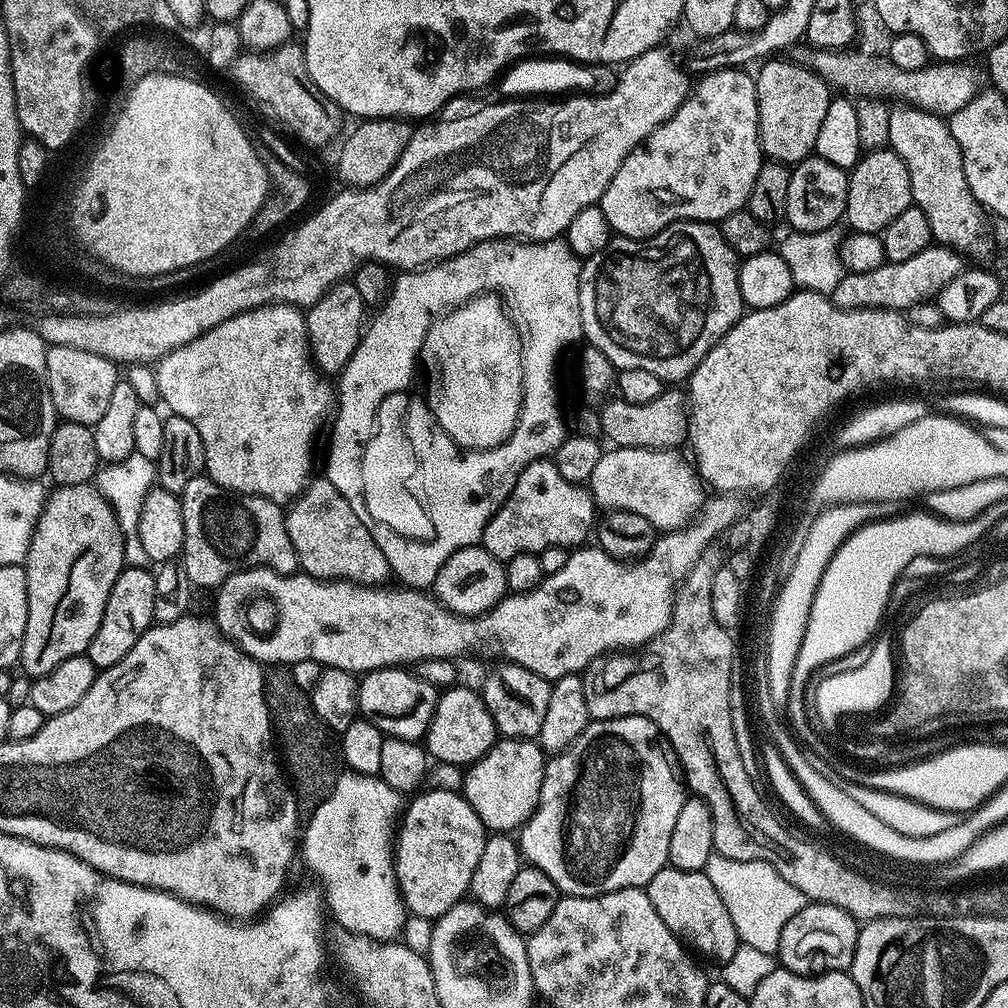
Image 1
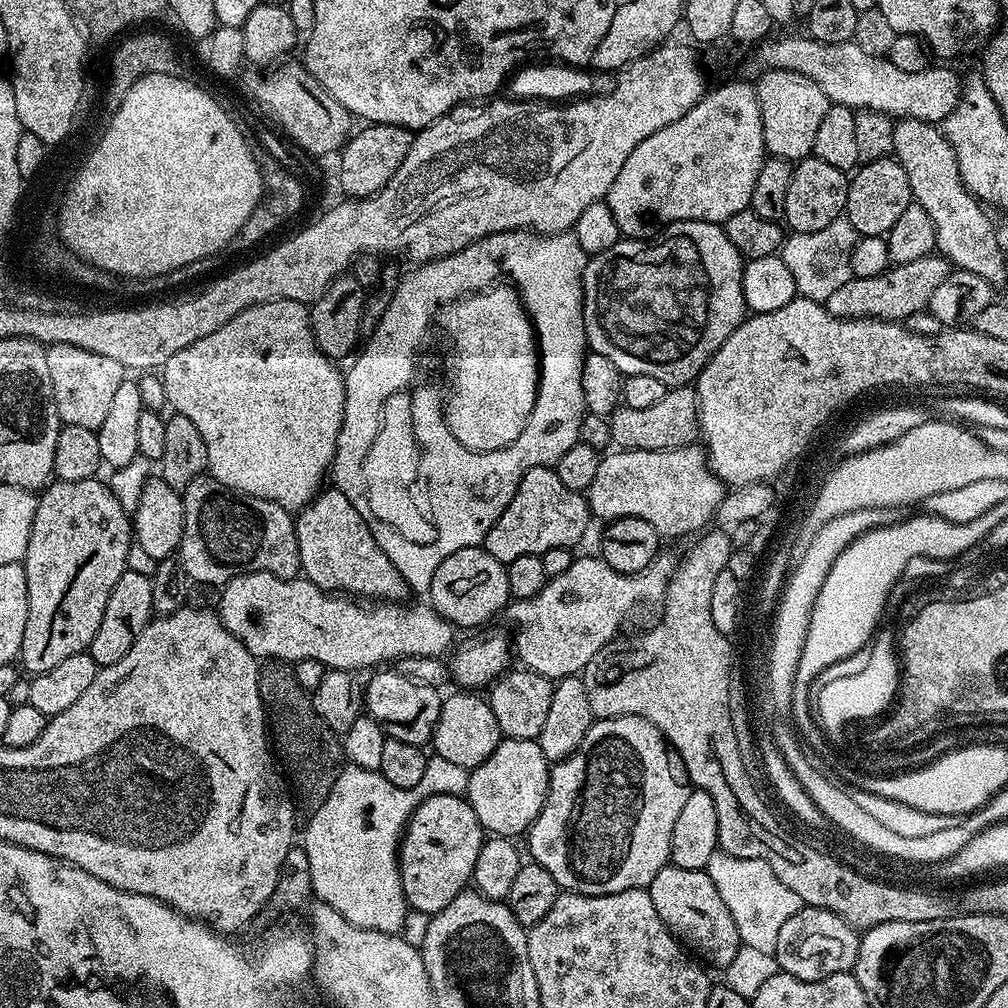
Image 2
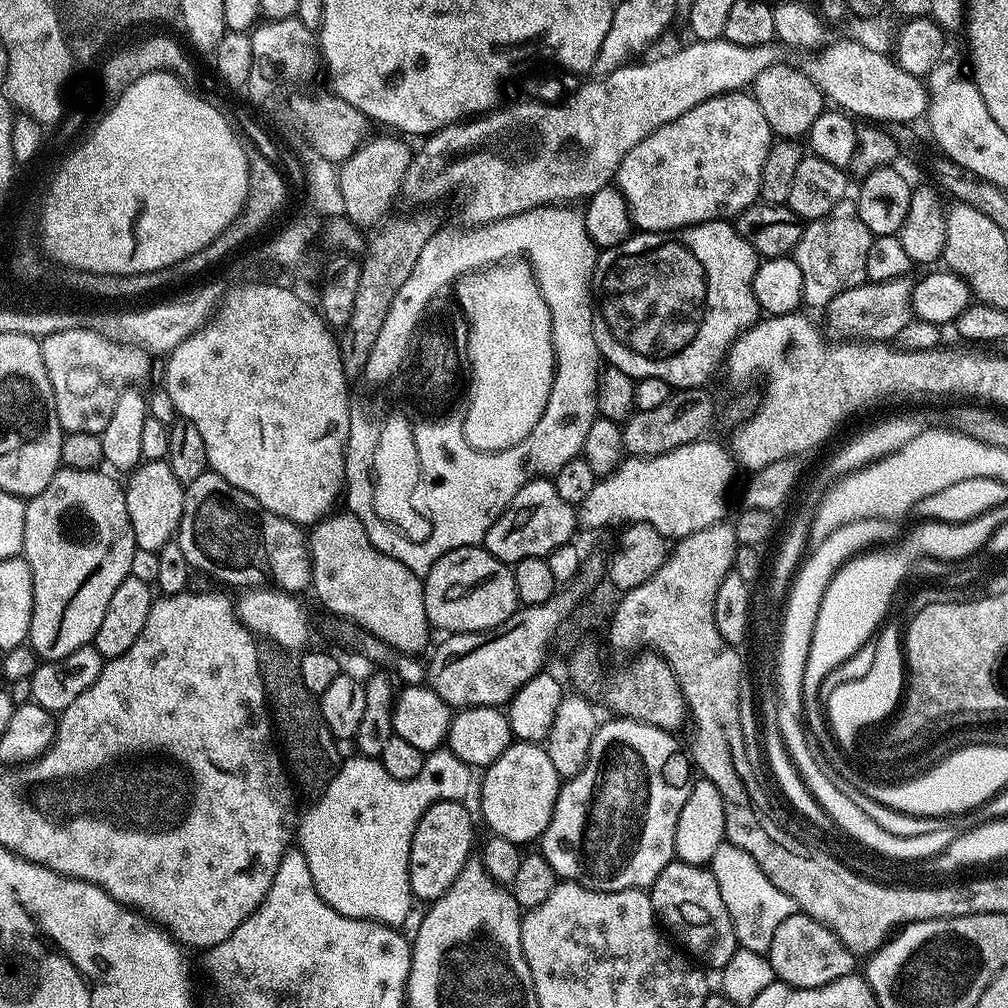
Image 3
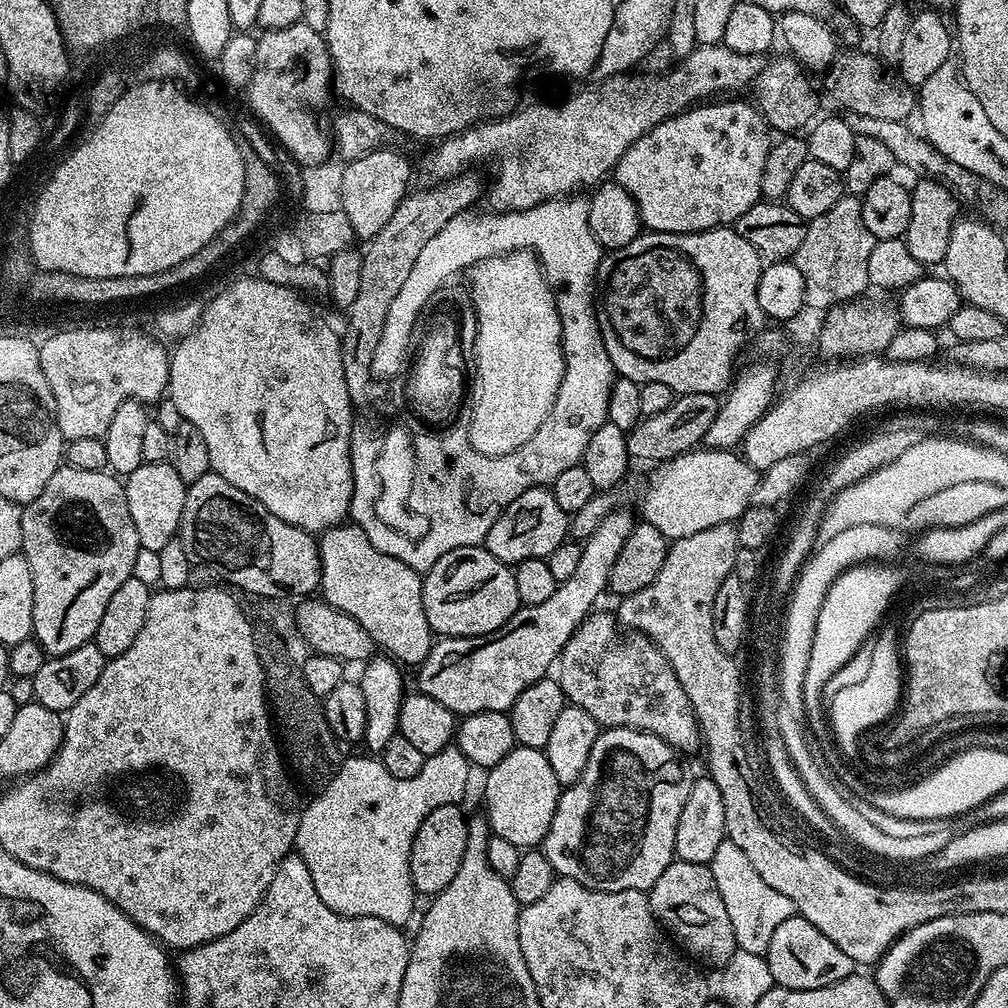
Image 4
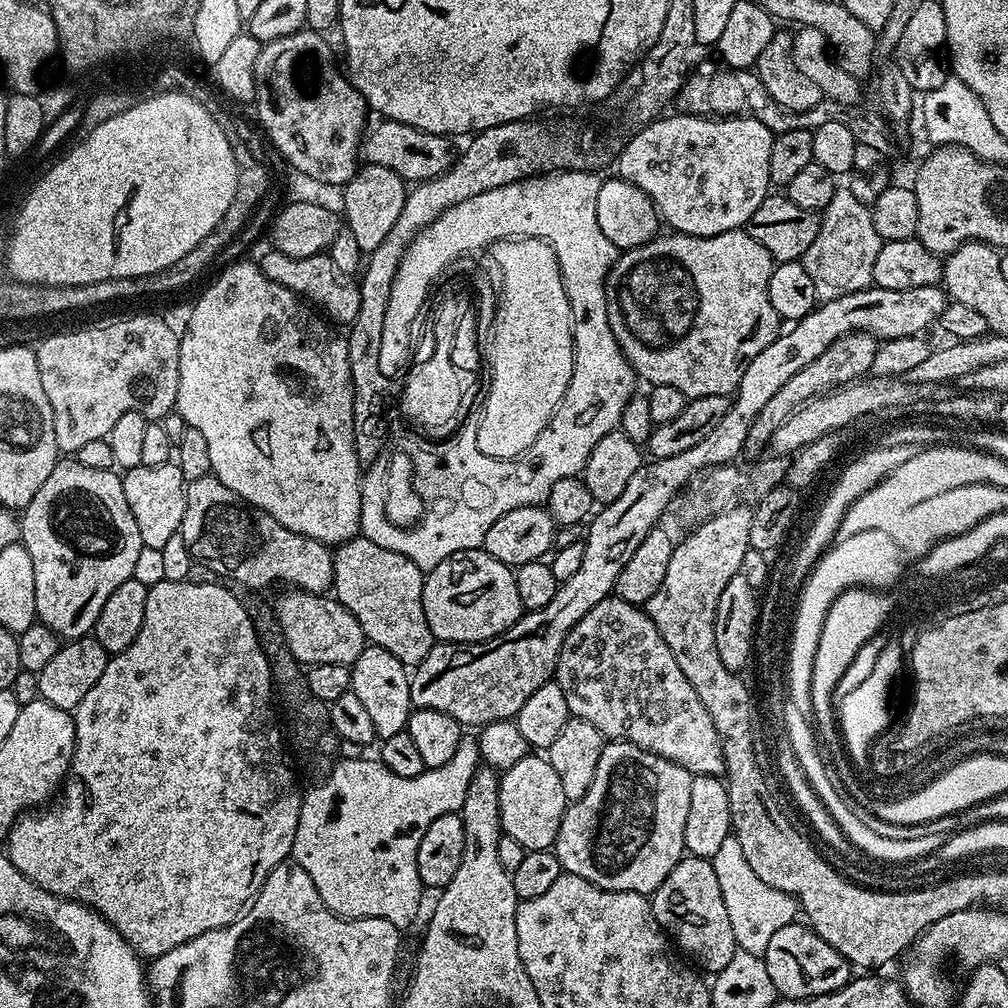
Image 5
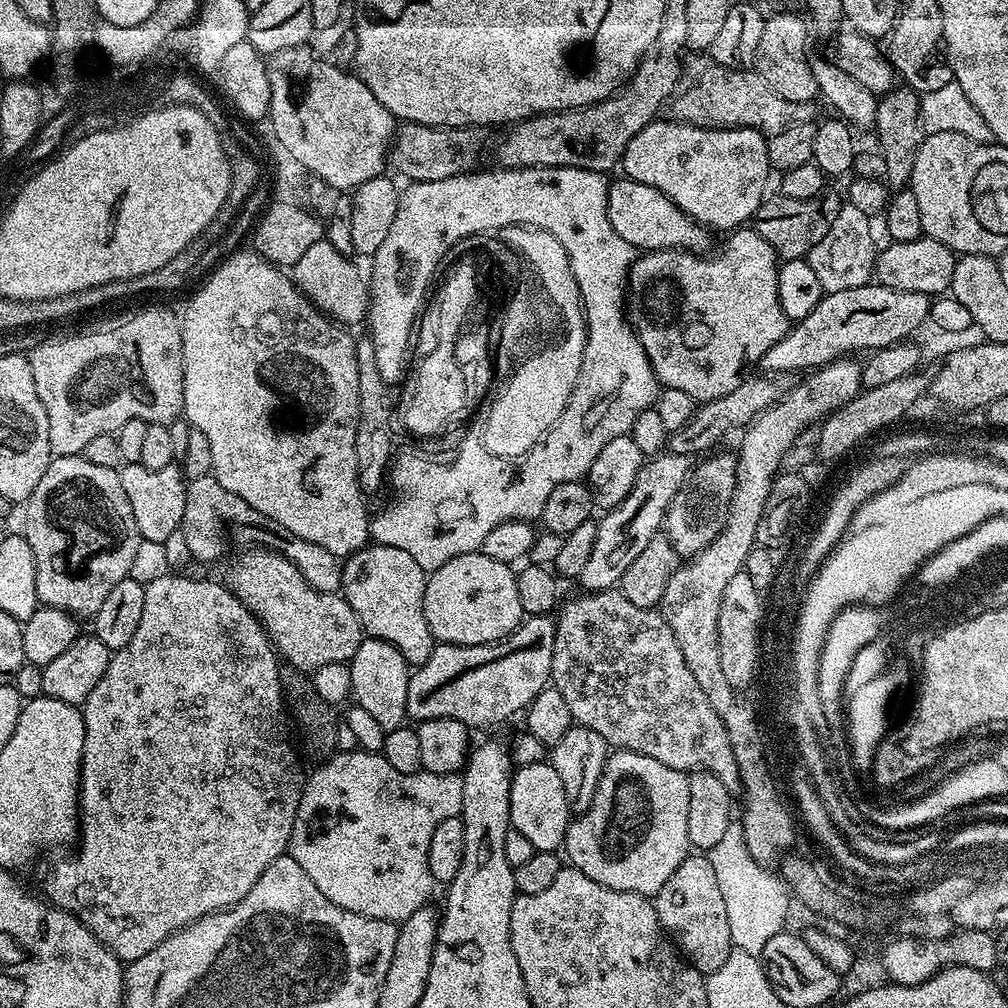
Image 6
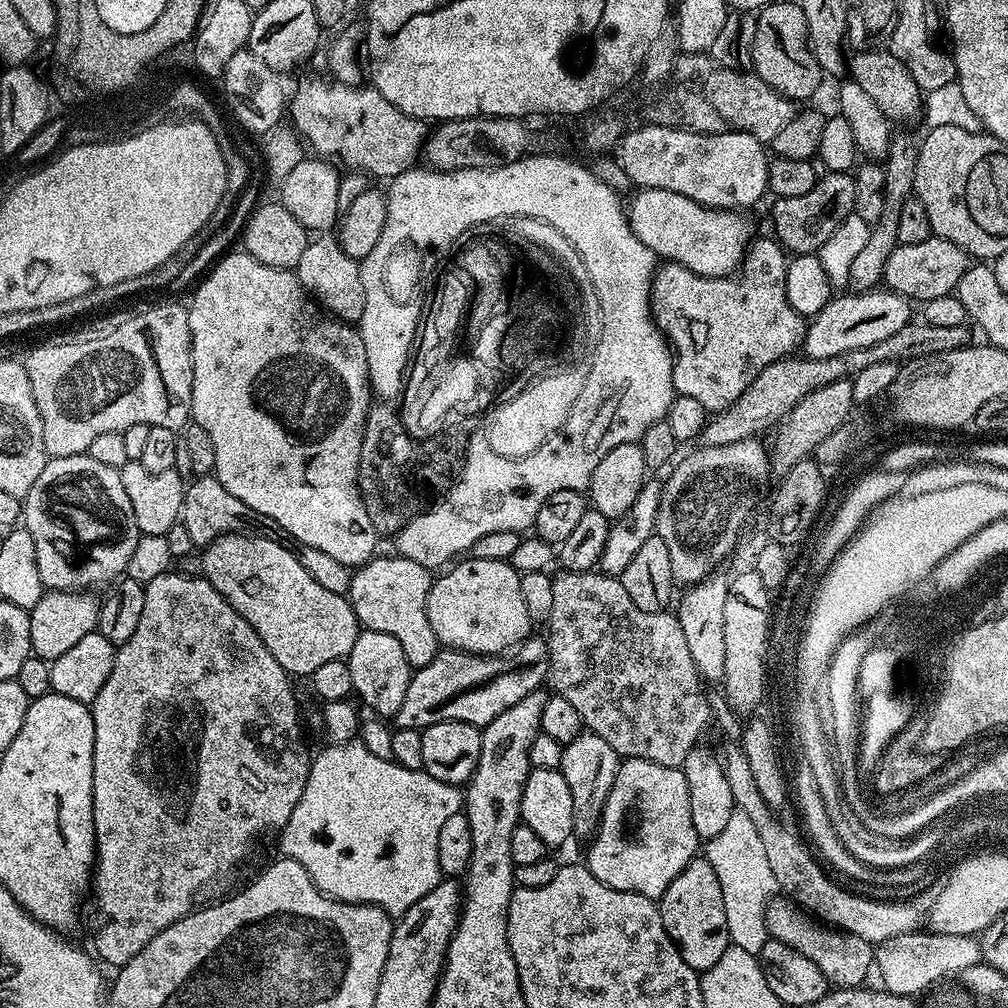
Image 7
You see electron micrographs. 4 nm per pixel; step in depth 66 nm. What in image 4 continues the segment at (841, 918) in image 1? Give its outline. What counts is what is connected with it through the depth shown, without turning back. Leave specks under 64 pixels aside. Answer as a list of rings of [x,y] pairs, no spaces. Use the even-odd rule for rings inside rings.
[[[794,915],[786,918],[778,930],[774,930],[774,938],[770,938],[770,946],[766,953],[766,959],[770,966],[770,974],[773,981],[779,987],[790,990],[818,990],[822,986],[830,986],[834,982],[842,982],[842,978],[853,975],[854,965],[850,957],[818,926],[806,922],[806,918]]]

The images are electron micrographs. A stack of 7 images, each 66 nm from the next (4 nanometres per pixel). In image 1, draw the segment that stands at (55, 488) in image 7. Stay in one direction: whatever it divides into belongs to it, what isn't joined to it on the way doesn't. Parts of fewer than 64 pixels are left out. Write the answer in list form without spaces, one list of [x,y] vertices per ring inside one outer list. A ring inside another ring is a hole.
[[[91,483],[79,484],[78,486],[60,486],[55,489],[56,493],[44,503],[44,510],[36,523],[36,533],[32,535],[32,541],[28,547],[28,559],[26,561],[26,582],[28,583],[28,617],[26,618],[26,630],[22,638],[22,650],[20,651],[19,667],[29,677],[35,678],[42,674],[50,674],[58,662],[66,662],[66,658],[83,656],[88,651],[90,642],[102,622],[102,610],[106,610],[106,598],[110,598],[110,590],[118,578],[118,574],[123,572],[126,565],[124,563],[124,539],[119,525],[116,522],[116,515],[109,507],[108,501],[101,495],[99,487]]]

